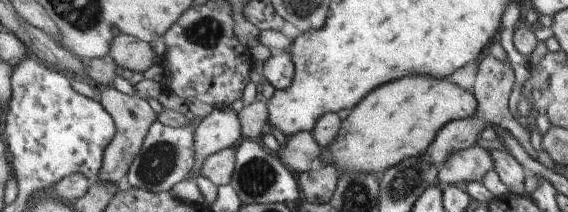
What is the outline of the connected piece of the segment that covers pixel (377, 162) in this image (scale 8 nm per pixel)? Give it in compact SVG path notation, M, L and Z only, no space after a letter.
M430 75L398 79L378 87L343 121L338 140L327 148L331 159L324 164L340 165L339 177L348 170L384 173L406 159L425 154L449 122L471 117L476 107L473 93L462 90L450 79Z

